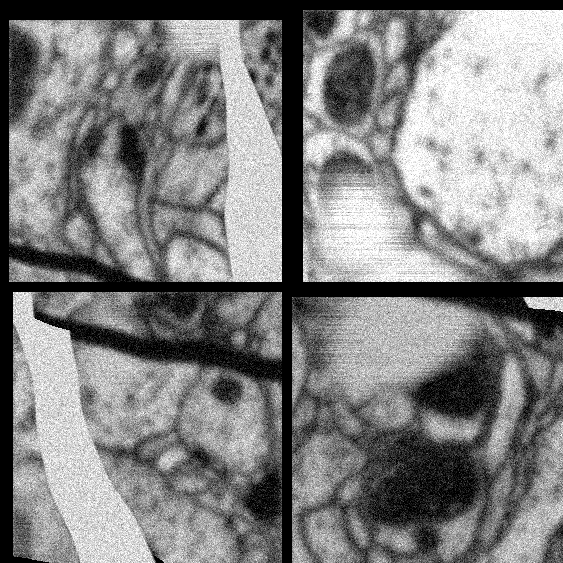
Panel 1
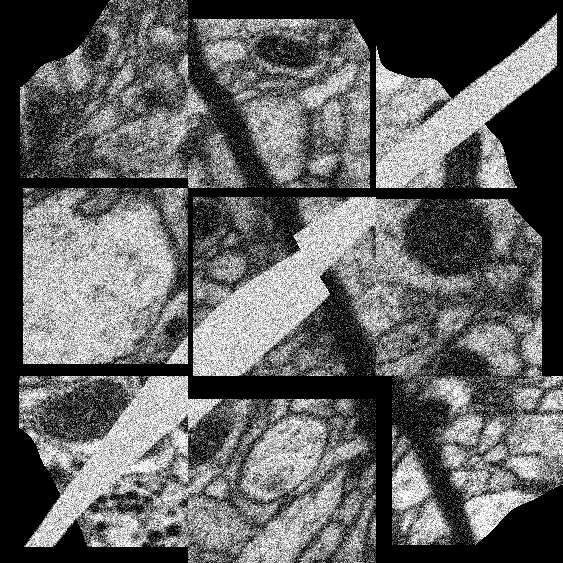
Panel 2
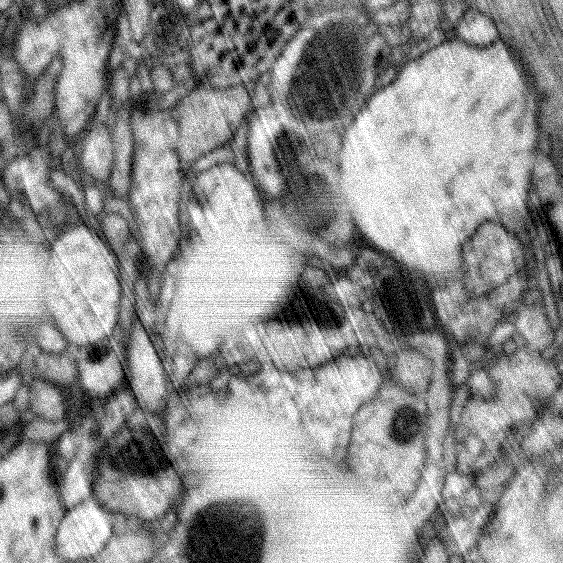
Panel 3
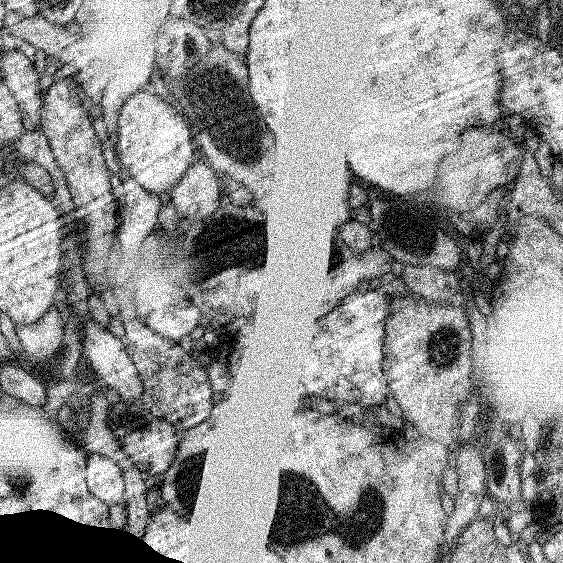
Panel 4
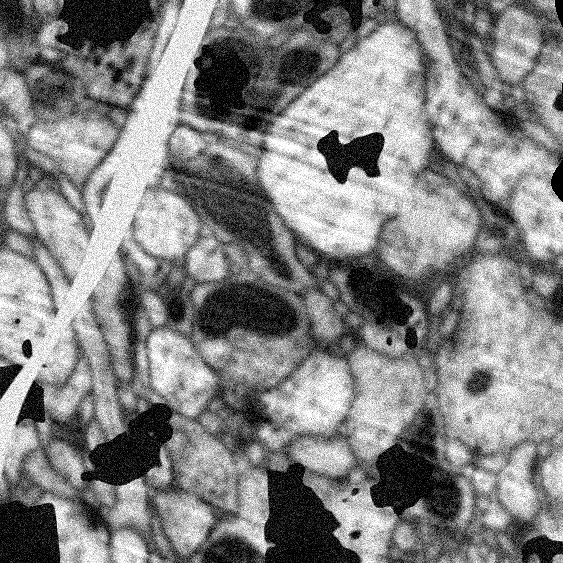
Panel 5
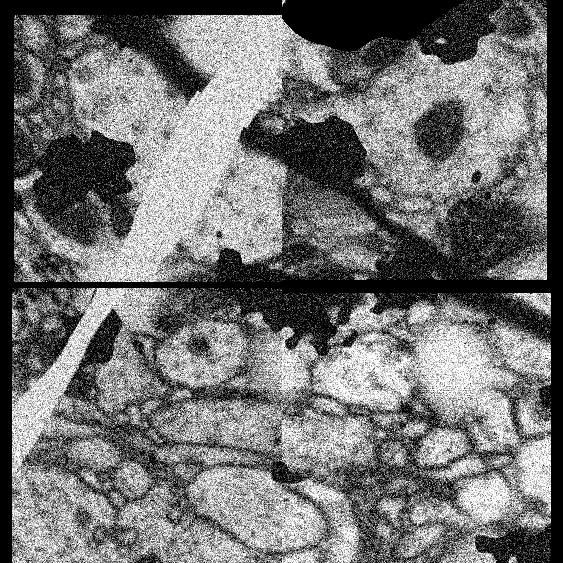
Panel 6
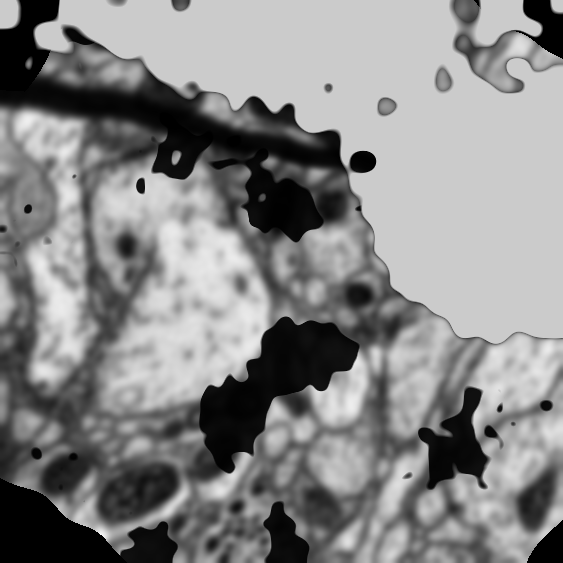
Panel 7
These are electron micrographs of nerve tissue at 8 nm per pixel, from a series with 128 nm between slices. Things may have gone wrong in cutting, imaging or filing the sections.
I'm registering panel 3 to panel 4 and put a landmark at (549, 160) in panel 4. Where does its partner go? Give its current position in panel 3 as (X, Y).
(557, 271)

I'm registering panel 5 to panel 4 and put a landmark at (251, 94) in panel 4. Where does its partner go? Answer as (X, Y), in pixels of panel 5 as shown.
(268, 184)

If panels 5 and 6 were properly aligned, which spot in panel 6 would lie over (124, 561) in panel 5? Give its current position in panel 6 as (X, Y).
(501, 517)

